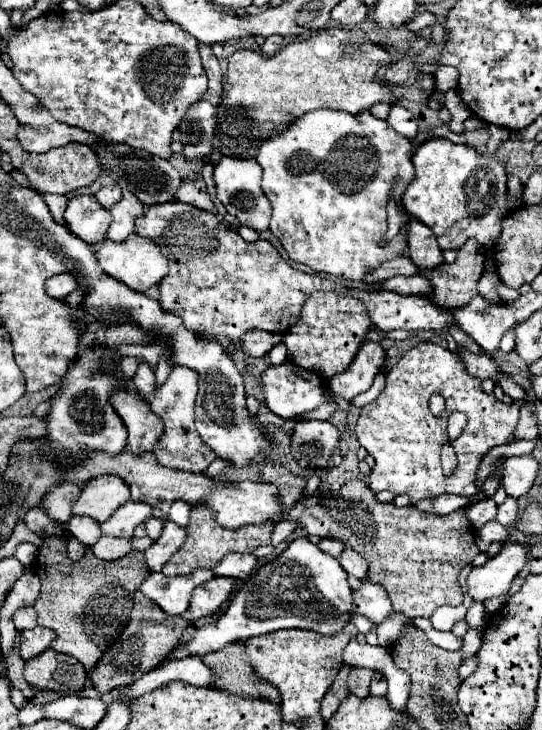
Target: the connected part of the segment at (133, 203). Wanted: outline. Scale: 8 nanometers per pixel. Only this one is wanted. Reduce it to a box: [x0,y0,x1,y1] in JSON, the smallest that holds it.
[106,191,144,241]

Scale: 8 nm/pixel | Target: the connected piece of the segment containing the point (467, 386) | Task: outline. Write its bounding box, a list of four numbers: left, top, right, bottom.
[356,343,520,505]

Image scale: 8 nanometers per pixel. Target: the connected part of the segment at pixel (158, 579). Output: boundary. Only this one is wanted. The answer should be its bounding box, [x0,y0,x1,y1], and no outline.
[140,569,216,615]

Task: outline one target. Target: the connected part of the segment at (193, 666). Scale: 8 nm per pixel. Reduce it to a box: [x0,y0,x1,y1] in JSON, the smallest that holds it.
[120,655,214,699]

